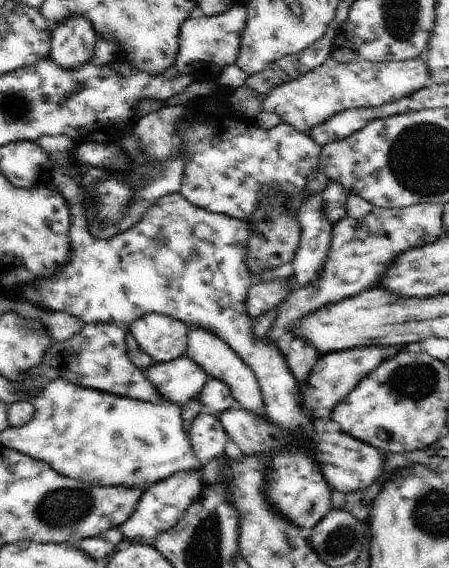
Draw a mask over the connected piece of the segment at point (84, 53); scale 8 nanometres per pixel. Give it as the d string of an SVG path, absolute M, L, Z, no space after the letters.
M84 16L66 18L51 32L49 59L62 70L76 70L94 58L96 33Z

